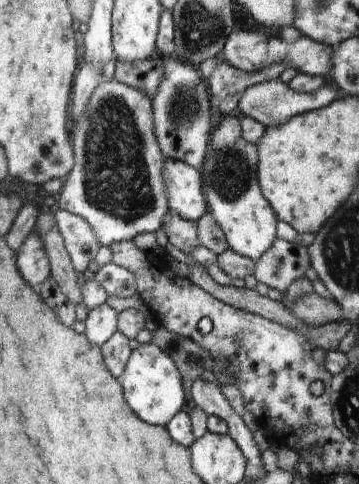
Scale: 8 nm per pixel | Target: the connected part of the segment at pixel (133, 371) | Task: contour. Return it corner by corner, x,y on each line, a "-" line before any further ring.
143,344
132,351
119,381
130,409
147,424
166,427
178,416
185,403
181,375
173,359
165,355
157,345

